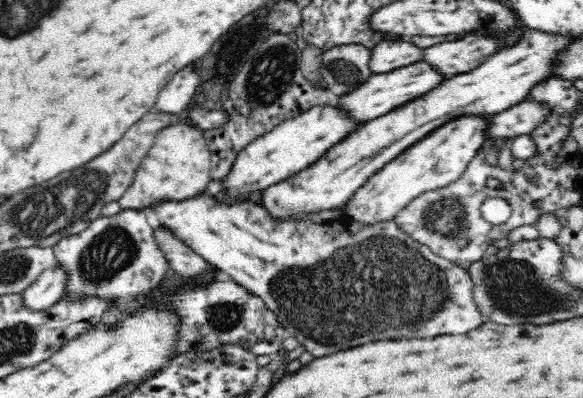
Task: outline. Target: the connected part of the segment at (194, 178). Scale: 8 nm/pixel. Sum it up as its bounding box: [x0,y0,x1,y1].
[118,118,211,209]

